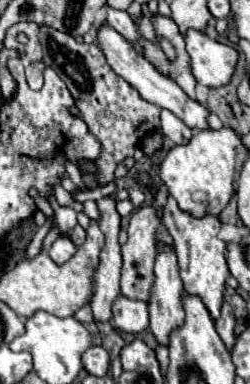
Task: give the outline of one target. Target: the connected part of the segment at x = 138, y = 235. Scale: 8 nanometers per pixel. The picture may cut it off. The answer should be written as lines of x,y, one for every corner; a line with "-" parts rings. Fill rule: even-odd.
141,206
133,210
129,228
127,228
127,242
121,246
121,256
123,256
123,266
121,266
121,294
131,300
141,300
147,302
151,298
151,286
153,286
153,264
157,256
157,244
165,244
173,248
173,238
167,234
167,228
163,226
157,210
153,206

